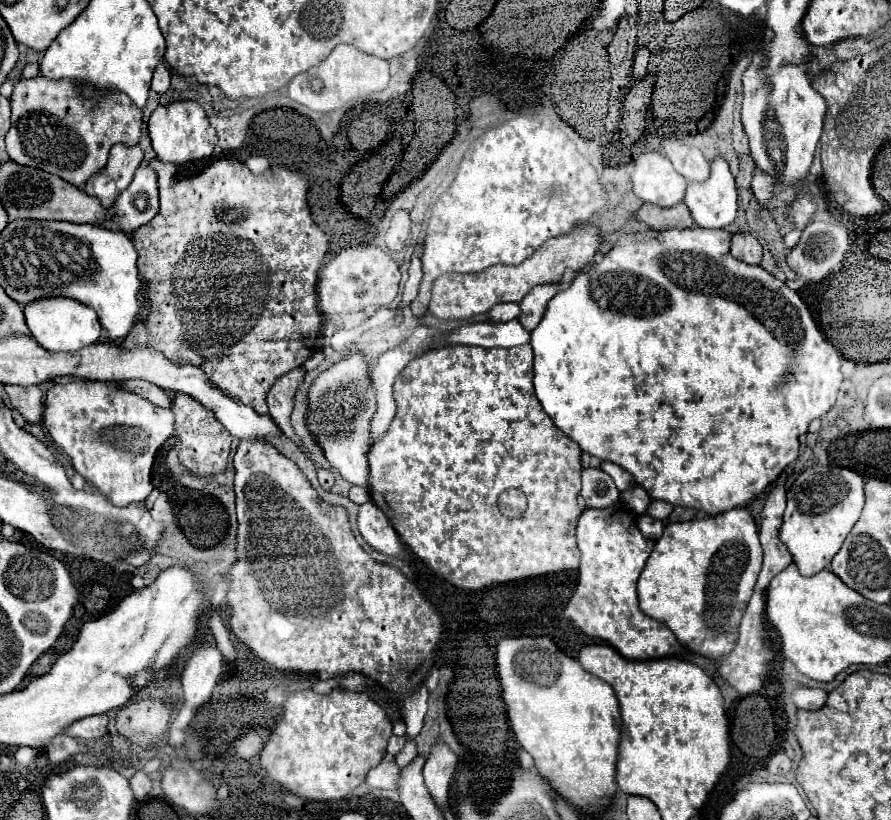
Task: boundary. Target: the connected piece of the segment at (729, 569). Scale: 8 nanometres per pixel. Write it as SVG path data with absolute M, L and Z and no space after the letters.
M732 508L716 520L670 522L640 574L640 608L646 616L666 624L690 652L718 660L736 644L738 624L760 568L762 546L750 508Z

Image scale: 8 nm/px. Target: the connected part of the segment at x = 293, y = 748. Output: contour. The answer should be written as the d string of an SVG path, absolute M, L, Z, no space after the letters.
M302 690L290 694L284 702L284 714L260 752L260 766L274 782L306 800L361 797L364 796L364 784L369 790L381 789L368 786L364 780L374 764L380 764L380 756L384 756L390 736L392 722L384 716L384 710L380 710L380 706L370 696L356 692L330 692L328 696L320 696L312 690Z

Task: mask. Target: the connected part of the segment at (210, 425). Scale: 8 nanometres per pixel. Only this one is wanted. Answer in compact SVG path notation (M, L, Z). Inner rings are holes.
M168 390L168 394L174 400L174 414L176 414L176 438L180 448L180 462L194 474L194 476L214 476L226 470L228 454L230 454L230 442L232 436L228 430L214 418L210 412L200 406L194 398L182 396L178 392Z

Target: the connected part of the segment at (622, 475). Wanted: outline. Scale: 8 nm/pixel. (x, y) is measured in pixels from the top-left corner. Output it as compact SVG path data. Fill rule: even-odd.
M602 462L602 470L604 470L608 476L612 476L612 480L616 482L616 486L618 486L620 492L624 492L624 490L628 490L628 488L632 488L632 486L636 484L636 482L632 480L632 474L626 472L624 468L620 468L618 464Z

